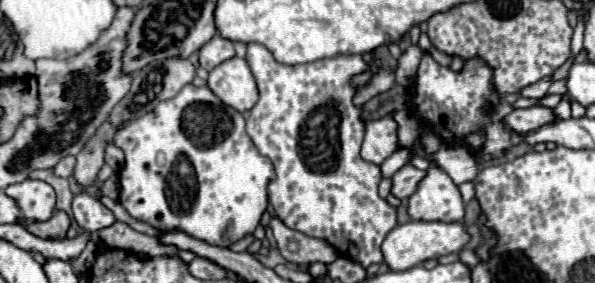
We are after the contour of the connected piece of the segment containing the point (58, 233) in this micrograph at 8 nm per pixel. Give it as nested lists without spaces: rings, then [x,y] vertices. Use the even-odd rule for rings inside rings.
[[[57,210],[49,222],[29,222],[29,220],[19,220],[31,234],[39,238],[49,238],[49,240],[63,240],[67,238],[67,230],[71,226],[71,220],[65,212]]]

